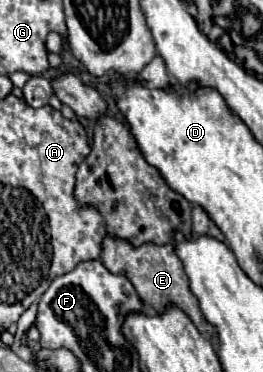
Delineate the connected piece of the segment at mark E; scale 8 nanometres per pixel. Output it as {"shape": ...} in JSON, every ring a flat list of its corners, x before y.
{"shape":[[106,235,102,239,102,255,100,255,100,259,102,259,102,263,106,265,108,271,122,273,122,275,126,275,130,279,130,283,134,285,136,293,140,295,140,301,144,303,144,307,164,311,164,307,168,303,174,303,194,321,194,325,200,329,202,335,206,335,208,339,214,339,214,327,210,323,206,323,206,319,202,317,202,313,198,309,198,301,194,301,194,295,190,293,188,277,184,273,182,261,174,253,172,243,166,243,166,245,144,243,140,247,134,247,126,239]]}

